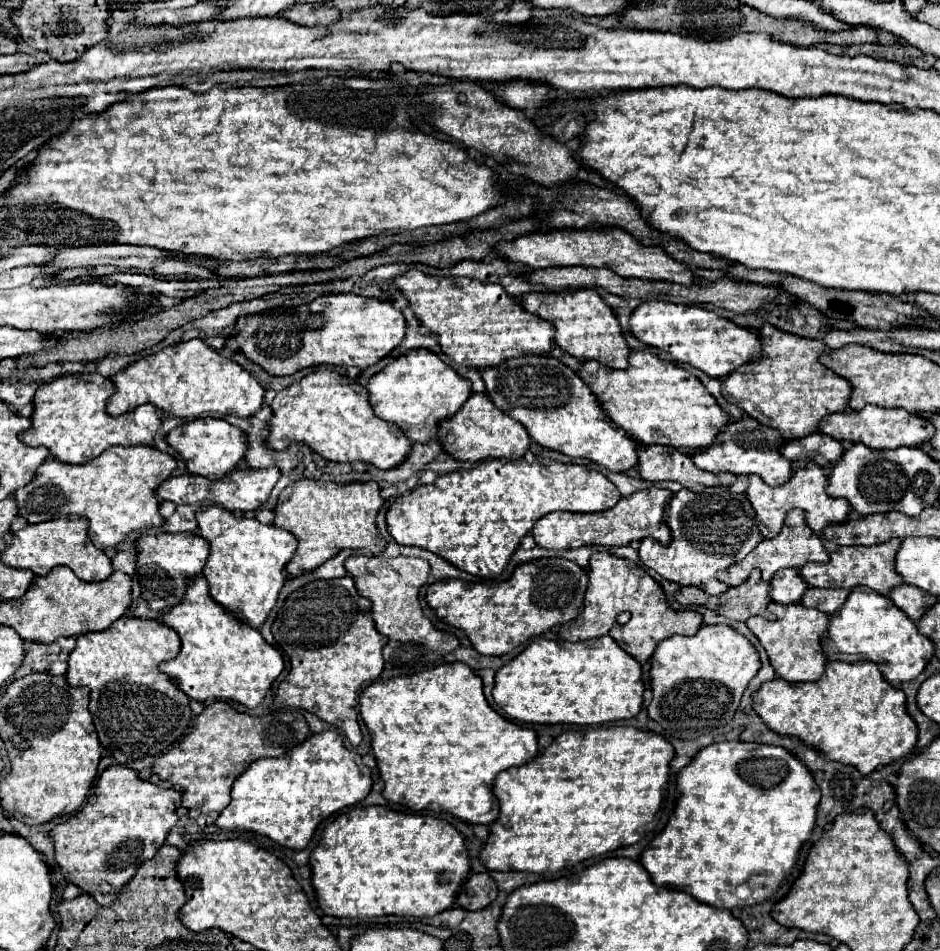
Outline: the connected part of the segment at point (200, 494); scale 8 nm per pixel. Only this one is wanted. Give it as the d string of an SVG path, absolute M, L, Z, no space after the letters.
M234 468L222 480L208 480L208 478L194 476L194 474L182 474L182 476L164 480L156 488L156 494L162 500L170 500L174 504L194 504L194 502L210 500L212 504L218 504L218 506L222 506L230 512L250 512L250 510L256 510L258 506L262 506L268 500L268 496L270 496L274 484L278 482L278 478L280 478L278 468L262 468L262 470Z

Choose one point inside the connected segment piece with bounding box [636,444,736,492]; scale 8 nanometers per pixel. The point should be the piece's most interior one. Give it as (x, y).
(655, 463)

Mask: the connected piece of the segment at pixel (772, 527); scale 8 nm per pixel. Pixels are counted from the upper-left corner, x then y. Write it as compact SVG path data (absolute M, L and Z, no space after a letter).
M808 462L804 468L796 470L794 476L790 476L790 484L782 484L776 488L770 488L758 476L748 476L746 498L750 500L750 504L756 512L756 520L758 520L758 528L760 528L762 536L774 538L782 530L786 512L794 510L794 508L804 510L806 522L812 528L812 532L816 532L816 534L820 534L824 530L824 526L828 526L828 524L844 522L848 512L850 512L850 504L846 500L840 500L840 498L830 498L826 494L826 484L828 484L828 478L824 476L822 468L814 462Z

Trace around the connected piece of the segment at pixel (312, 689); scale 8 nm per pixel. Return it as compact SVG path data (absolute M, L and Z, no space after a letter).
M350 576L344 578L334 578L334 580L314 580L296 592L292 592L284 604L278 608L274 622L272 622L272 634L276 644L286 650L290 658L290 672L286 676L288 684L282 684L284 688L284 702L288 706L304 708L318 718L334 724L340 728L352 746L358 746L362 740L360 726L356 722L358 712L358 688L364 682L372 682L380 676L384 668L382 660L382 648L386 646L388 638L382 636L370 618L370 602L358 596L354 580Z

